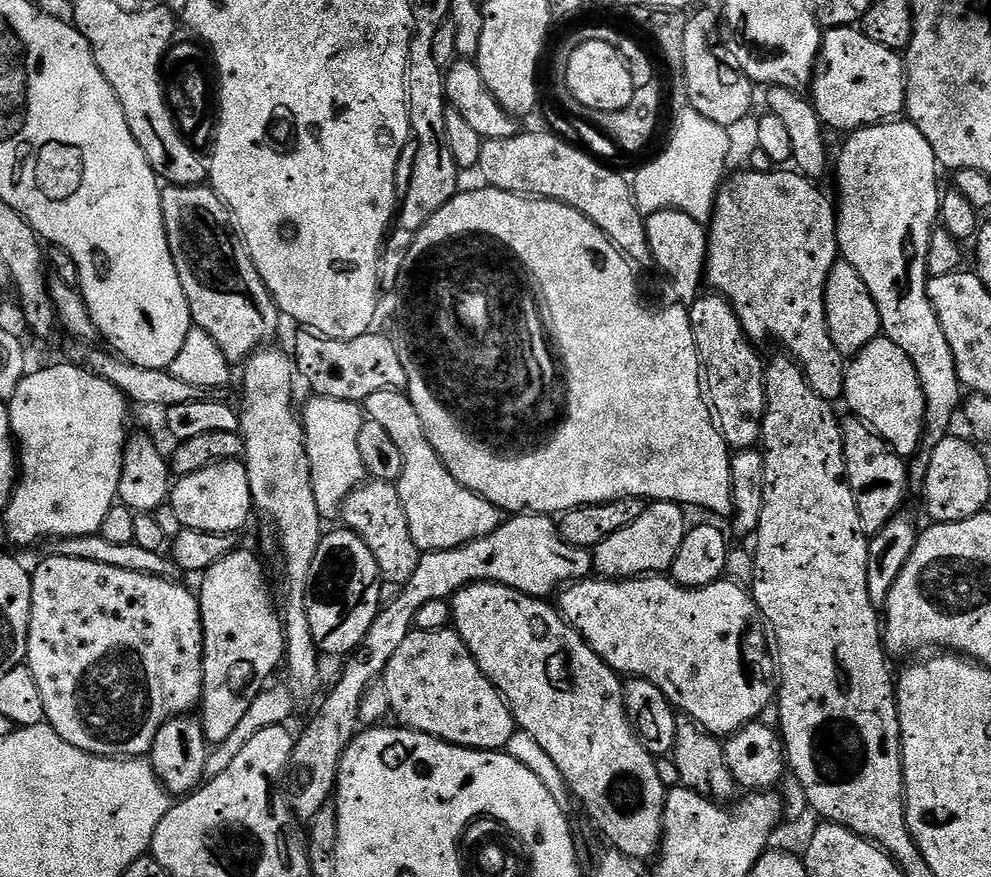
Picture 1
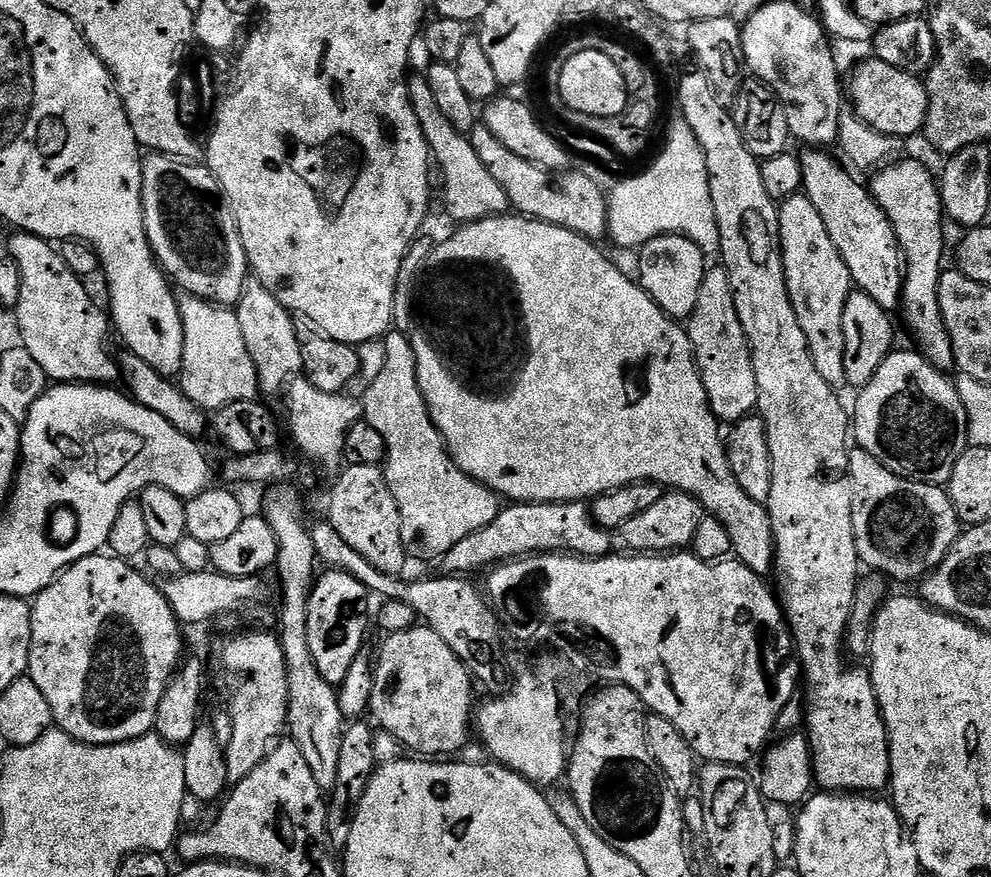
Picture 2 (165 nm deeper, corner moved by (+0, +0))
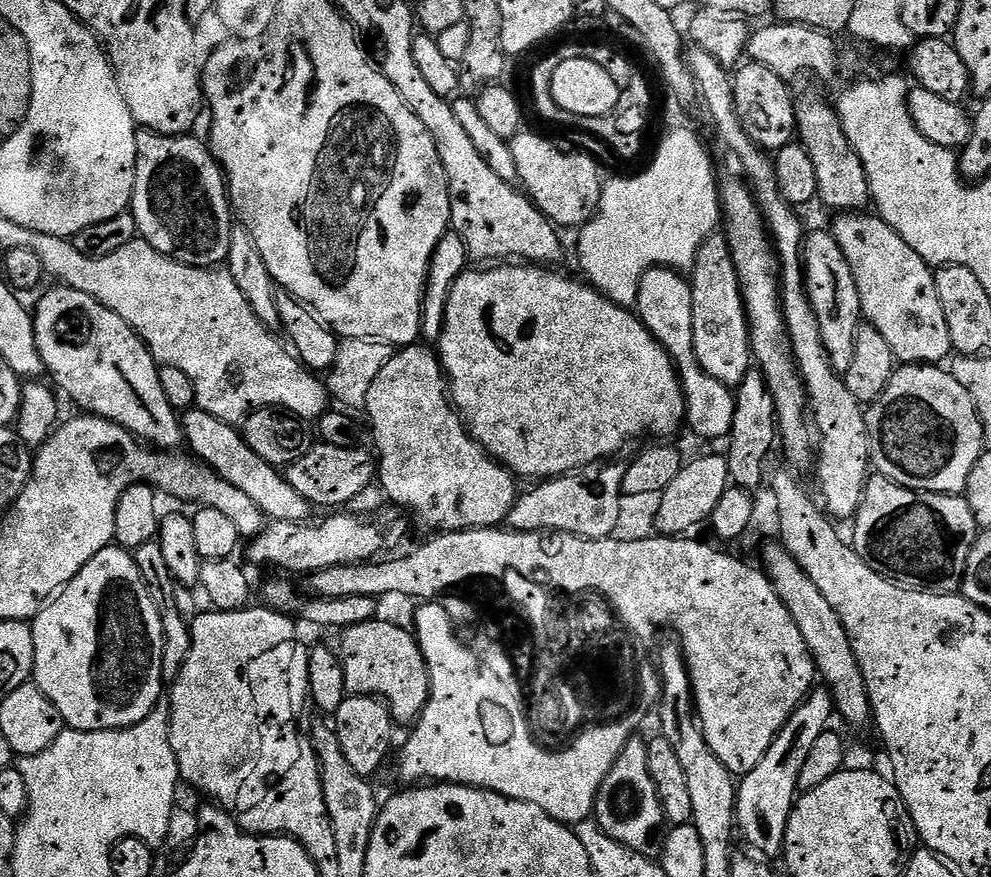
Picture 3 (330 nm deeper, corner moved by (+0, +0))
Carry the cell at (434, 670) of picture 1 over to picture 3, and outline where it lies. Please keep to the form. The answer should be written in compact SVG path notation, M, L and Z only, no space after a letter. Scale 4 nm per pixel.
M377 618L339 633L338 655L346 674L349 696L375 696L388 705L397 725L411 725L428 701L428 664L415 635L388 620Z

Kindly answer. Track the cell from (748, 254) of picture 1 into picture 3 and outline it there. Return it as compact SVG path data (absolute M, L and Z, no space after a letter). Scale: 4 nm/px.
M809 231L804 238L802 263L806 277L808 296L812 300L812 309L818 318L820 341L830 358L830 366L838 374L850 370L850 362L854 362L854 338L862 323L860 311L860 295L854 282L854 274L850 274L850 262L846 262L846 254L832 237L831 231Z

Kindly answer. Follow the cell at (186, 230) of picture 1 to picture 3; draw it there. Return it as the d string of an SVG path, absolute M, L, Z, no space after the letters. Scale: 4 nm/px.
M140 130L136 133L136 181L132 191L132 202L130 211L132 217L136 219L136 230L139 239L146 241L154 250L161 252L163 256L168 256L180 264L188 264L192 268L215 268L223 265L230 254L230 234L234 227L234 209L232 201L228 195L228 185L224 175L224 169L212 155L212 149L207 143L195 140L195 135L186 136L160 136L157 132Z

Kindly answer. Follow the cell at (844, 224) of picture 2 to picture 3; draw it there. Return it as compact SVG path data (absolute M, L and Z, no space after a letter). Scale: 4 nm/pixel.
M845 212L837 215L837 220L830 225L832 237L838 242L842 254L846 254L846 262L850 262L850 274L854 274L854 282L858 286L863 319L873 324L878 334L890 342L890 350L897 361L904 364L935 365L944 362L944 359L947 361L954 352L950 342L950 326L946 326L946 314L938 298L936 277L929 261L918 258L918 254L914 254L914 250L910 250L910 246L906 246L906 242L902 242L897 232L885 220L881 220L879 215L864 215L868 214Z

